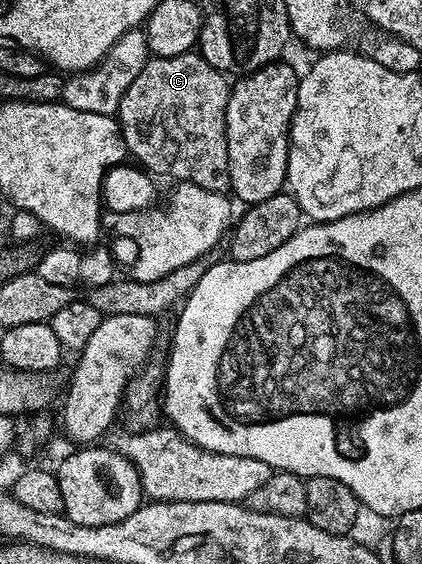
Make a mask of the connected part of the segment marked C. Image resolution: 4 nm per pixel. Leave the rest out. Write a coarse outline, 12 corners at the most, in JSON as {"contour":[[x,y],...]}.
{"contour":[[152,57],[118,110],[152,175],[227,194],[229,78]]}

